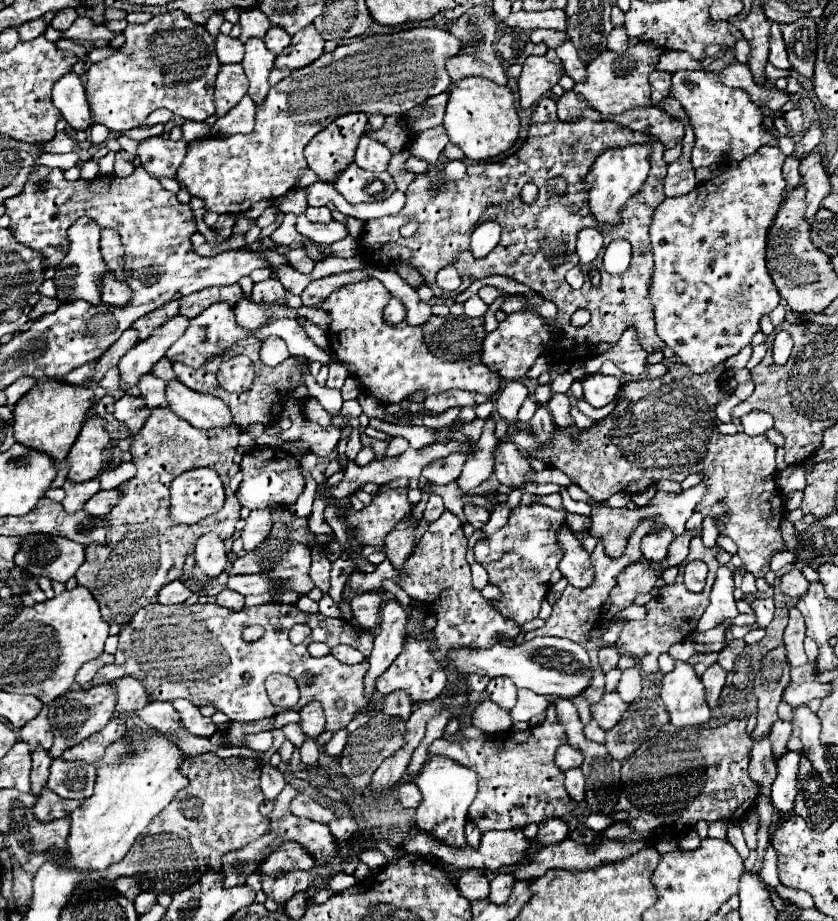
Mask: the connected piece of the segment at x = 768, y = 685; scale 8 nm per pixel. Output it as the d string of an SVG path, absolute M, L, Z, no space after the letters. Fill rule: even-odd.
M776 647L770 651L764 661L760 675L754 679L754 693L758 697L758 725L752 731L752 741L770 735L772 725L778 721L778 703L782 701L782 693L790 683L790 665L786 659L784 647Z

